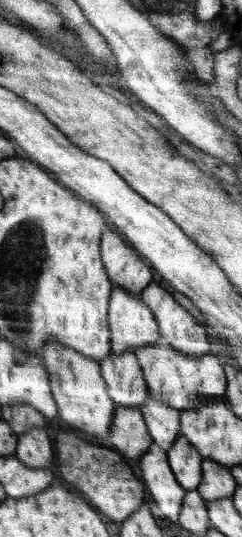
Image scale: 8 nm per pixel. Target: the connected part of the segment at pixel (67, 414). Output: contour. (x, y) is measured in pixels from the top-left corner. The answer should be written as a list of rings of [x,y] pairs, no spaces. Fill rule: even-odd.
[[[48,341],[42,359],[50,375],[51,391],[58,403],[60,418],[74,429],[94,436],[97,442],[109,441],[116,405],[107,390],[101,362],[88,358],[79,351],[70,350],[68,346],[58,344],[58,341]]]

